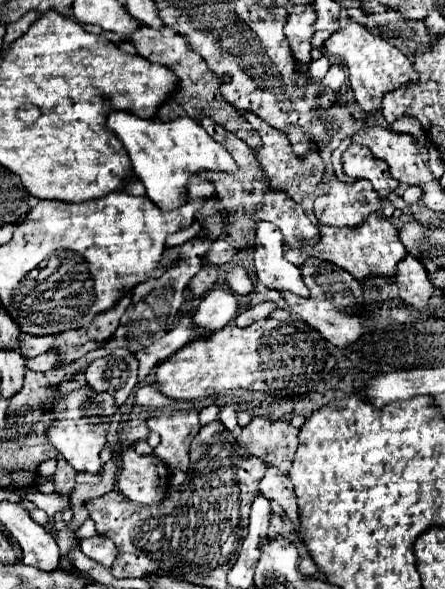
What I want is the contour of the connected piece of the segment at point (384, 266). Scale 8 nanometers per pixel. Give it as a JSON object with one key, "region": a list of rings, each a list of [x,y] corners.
{"region":[[[369,215],[365,223],[355,229],[319,227],[319,231],[321,231],[321,243],[315,245],[315,251],[293,251],[285,247],[285,257],[297,267],[301,267],[309,257],[317,257],[337,265],[339,269],[345,269],[357,281],[367,281],[369,277],[389,277],[393,281],[397,273],[397,263],[407,255],[403,243],[397,237],[399,235],[397,229],[387,219],[381,219],[377,215]]]}

